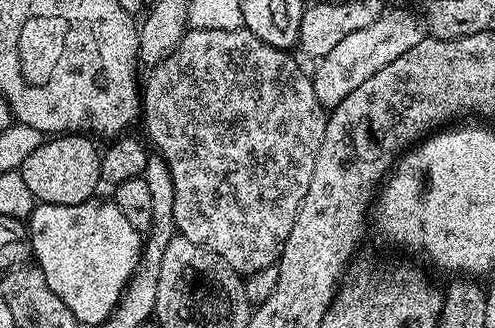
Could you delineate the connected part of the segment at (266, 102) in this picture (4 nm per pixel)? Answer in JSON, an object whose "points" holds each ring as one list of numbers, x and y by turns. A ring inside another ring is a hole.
{"points":[[245,28,233,31,191,29,183,34,172,53,150,70,151,78,145,81,141,89,141,125,147,128,146,140,153,149,155,144,154,152,162,157,171,169,173,219,176,230,185,239,213,251,240,275,259,273,270,265,272,268,278,262,285,247,285,239,289,239,289,231,293,231,293,219,297,219,301,199,305,199,305,191,309,191,309,178,313,175,313,163,317,163,317,151,321,151,321,139,325,139,328,110,317,99,308,70,306,73,291,55,288,50,269,47,269,43,257,39,257,35]]}

